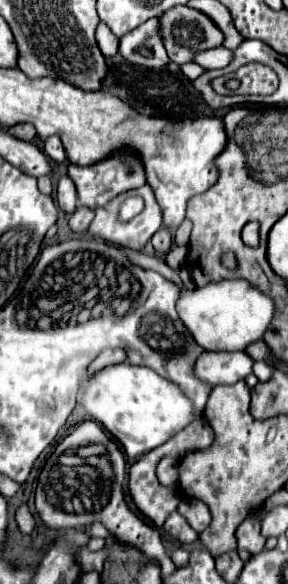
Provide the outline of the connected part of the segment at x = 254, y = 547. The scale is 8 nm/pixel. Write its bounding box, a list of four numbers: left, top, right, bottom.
[236,517,266,555]

